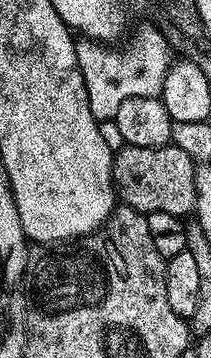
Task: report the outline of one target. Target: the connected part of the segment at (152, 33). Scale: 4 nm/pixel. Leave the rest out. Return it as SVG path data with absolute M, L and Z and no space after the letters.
M151 24L141 25L135 32L127 48L111 50L109 46L89 40L77 45L80 72L87 86L88 105L99 122L116 119L119 107L128 98L159 98L166 81L167 70L173 63L171 48L164 34Z

